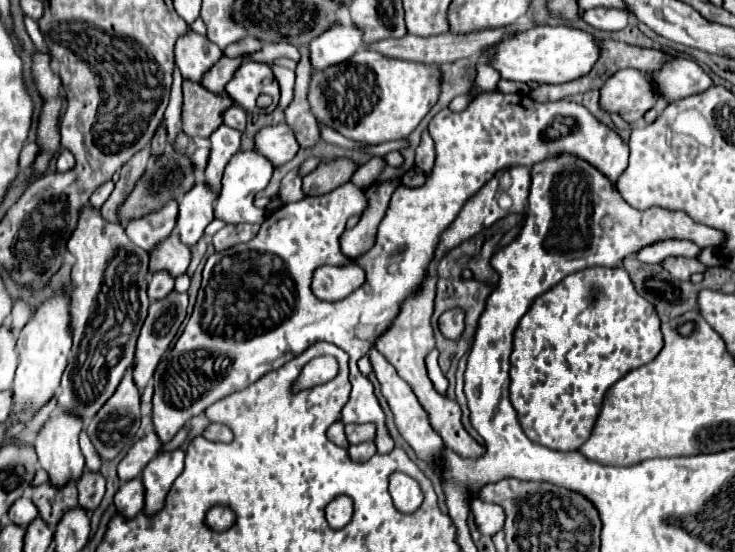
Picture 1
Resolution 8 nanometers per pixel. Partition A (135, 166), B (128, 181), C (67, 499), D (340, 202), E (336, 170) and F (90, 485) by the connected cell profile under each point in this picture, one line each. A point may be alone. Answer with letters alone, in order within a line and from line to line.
A B
C
D
E
F

